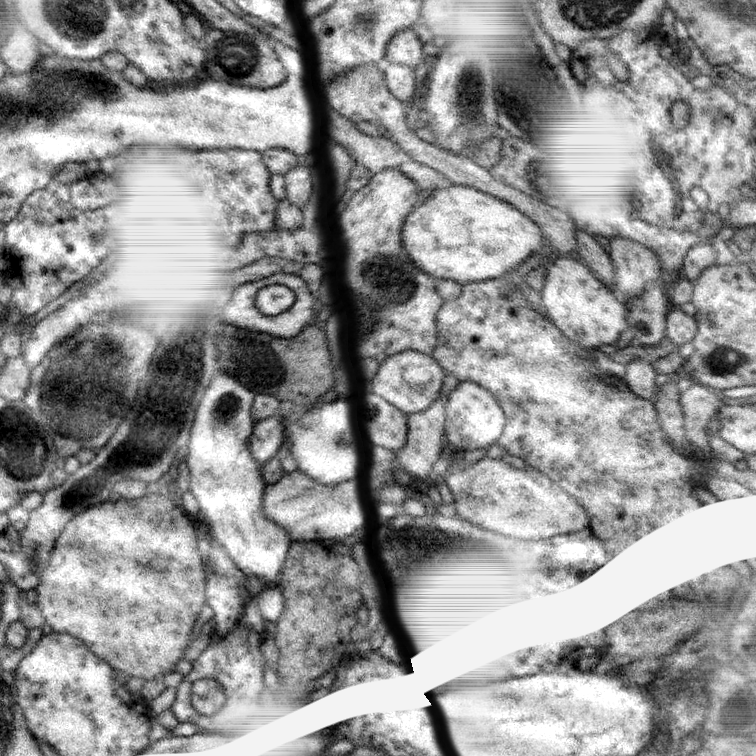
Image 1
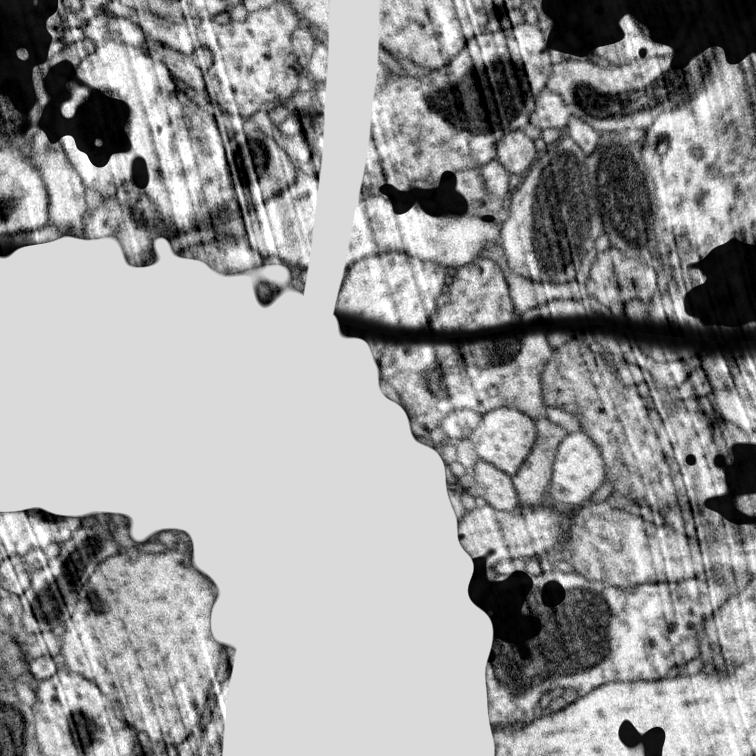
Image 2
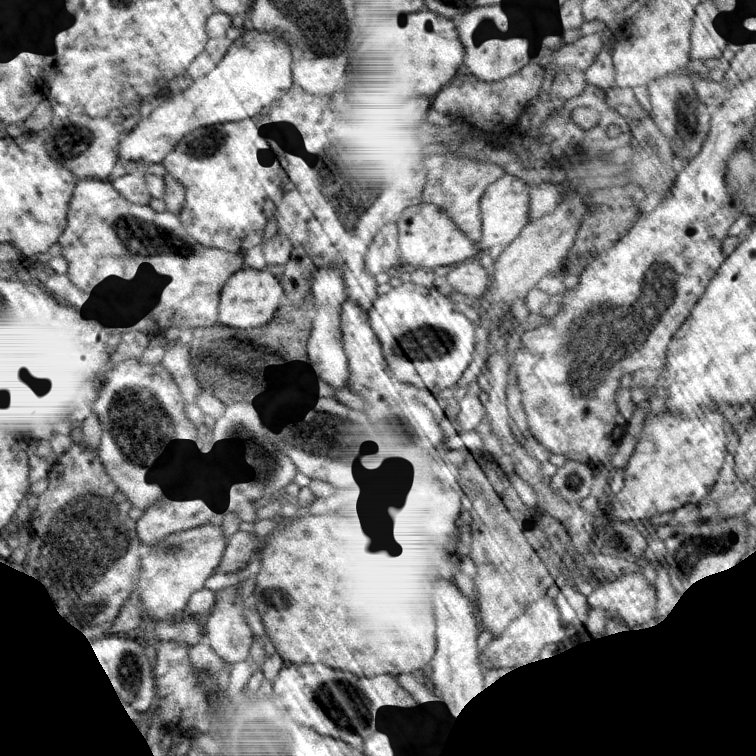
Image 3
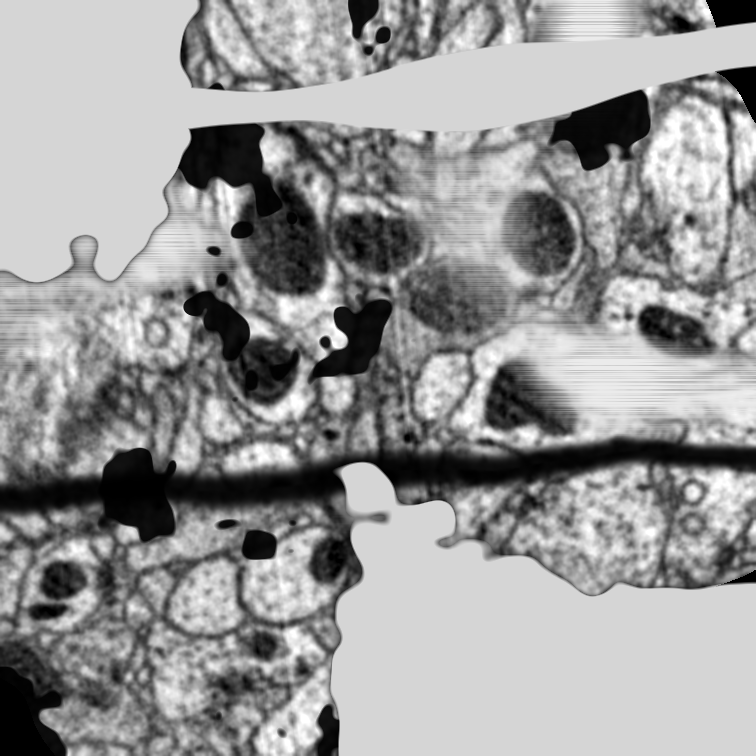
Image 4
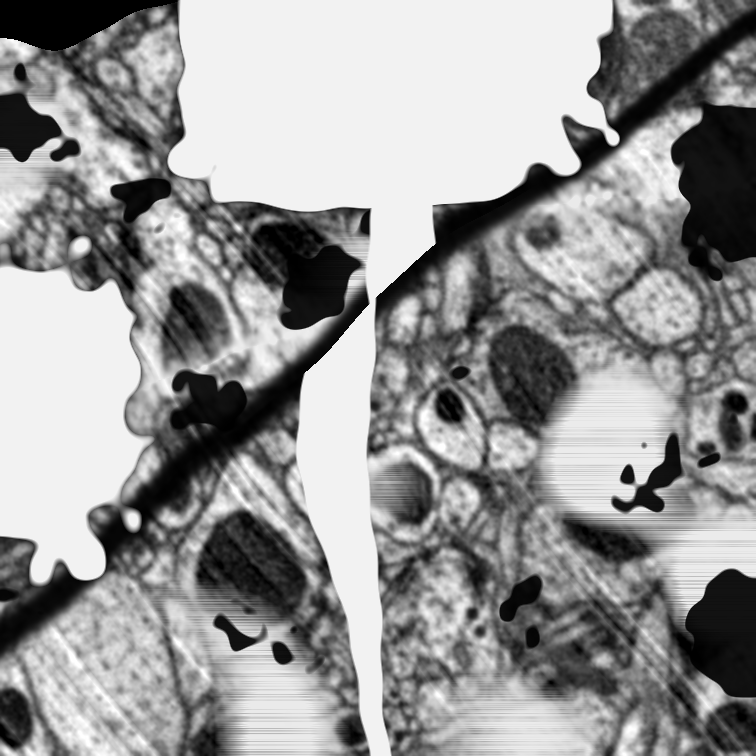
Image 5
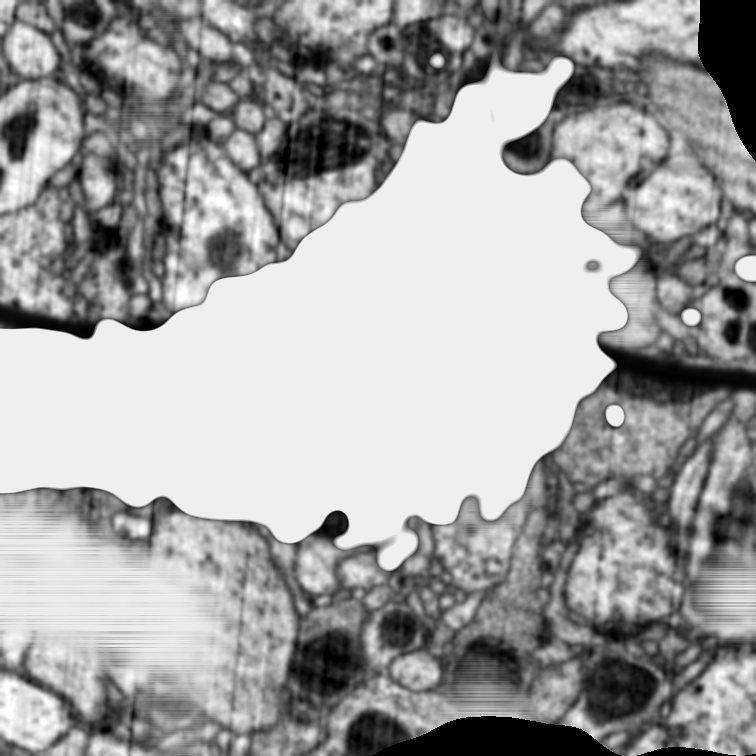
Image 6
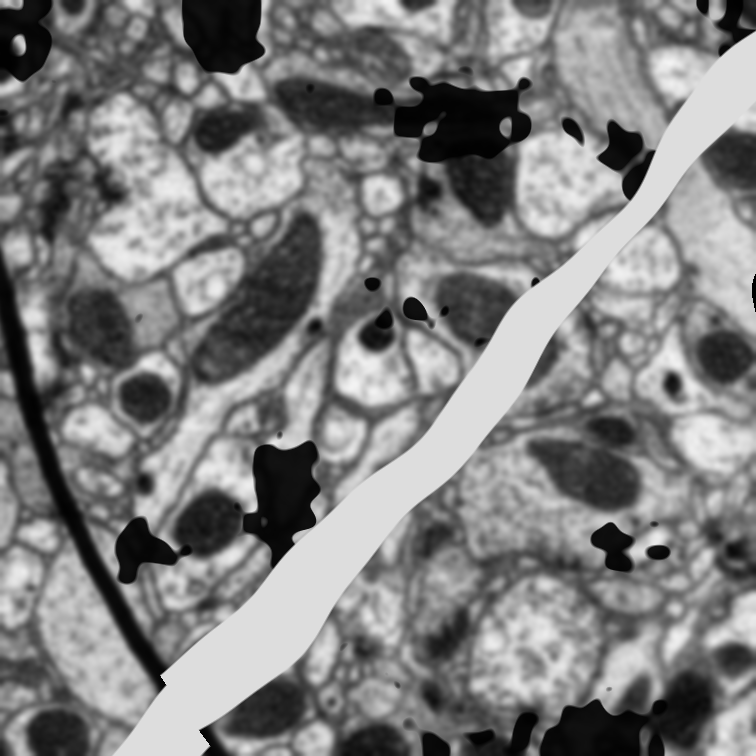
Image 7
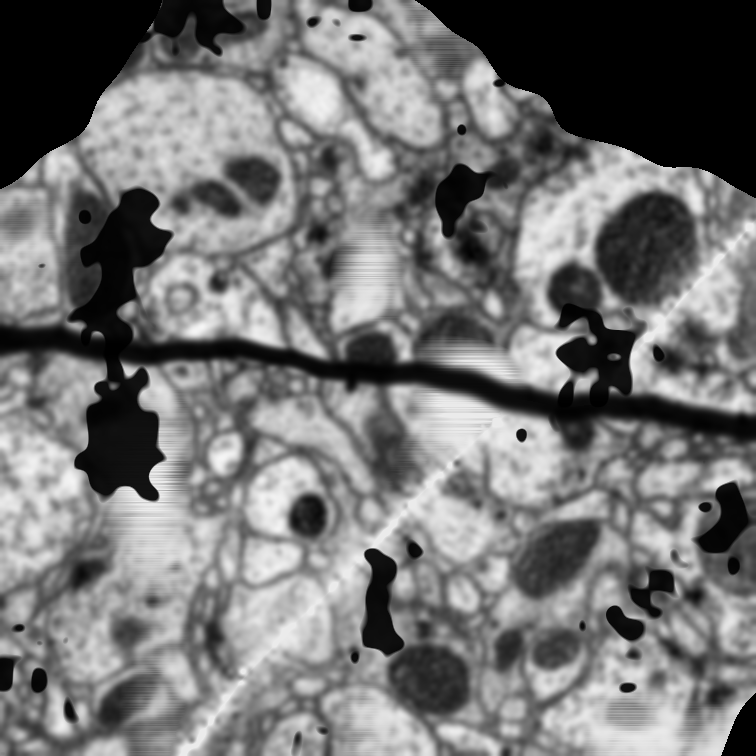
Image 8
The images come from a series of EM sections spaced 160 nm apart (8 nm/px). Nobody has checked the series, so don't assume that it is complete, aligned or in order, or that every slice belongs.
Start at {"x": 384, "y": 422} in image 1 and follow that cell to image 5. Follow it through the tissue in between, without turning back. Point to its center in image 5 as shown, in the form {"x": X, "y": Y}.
{"x": 461, "y": 501}

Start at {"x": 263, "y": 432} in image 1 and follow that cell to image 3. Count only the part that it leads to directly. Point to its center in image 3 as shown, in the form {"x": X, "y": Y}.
{"x": 328, "y": 358}

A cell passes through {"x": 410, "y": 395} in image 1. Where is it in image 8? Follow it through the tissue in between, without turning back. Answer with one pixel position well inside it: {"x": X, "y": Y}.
{"x": 285, "y": 499}

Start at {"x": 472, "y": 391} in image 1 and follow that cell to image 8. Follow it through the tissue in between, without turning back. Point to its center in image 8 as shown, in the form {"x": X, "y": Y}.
{"x": 264, "y": 559}

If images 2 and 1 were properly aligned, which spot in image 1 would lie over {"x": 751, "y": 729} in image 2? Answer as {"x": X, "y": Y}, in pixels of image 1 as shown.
{"x": 694, "y": 709}

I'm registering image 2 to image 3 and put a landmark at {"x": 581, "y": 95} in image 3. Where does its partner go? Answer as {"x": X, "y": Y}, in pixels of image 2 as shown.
{"x": 709, "y": 424}

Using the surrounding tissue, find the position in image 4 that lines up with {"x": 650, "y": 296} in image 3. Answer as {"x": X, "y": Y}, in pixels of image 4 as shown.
{"x": 44, "y": 399}

